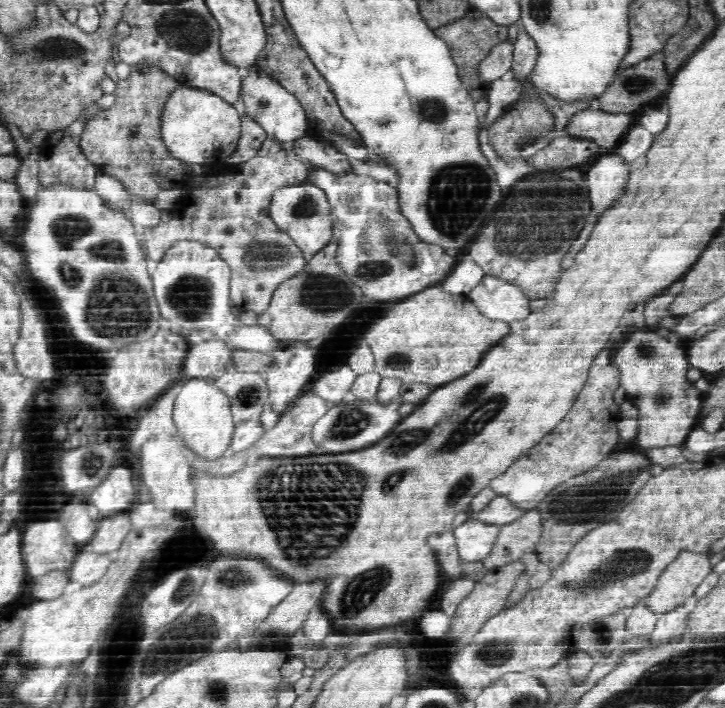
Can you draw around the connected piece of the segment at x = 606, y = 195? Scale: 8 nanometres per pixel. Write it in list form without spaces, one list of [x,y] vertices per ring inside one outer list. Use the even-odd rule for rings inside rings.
[[[614,152],[598,154],[592,160],[586,180],[596,212],[610,206],[610,202],[614,202],[618,194],[622,194],[622,186],[626,184],[626,174],[630,172],[628,166],[630,166],[628,161]]]

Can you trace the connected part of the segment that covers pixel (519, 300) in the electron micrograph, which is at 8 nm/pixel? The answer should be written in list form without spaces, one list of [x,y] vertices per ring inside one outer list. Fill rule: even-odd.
[[[485,275],[470,291],[470,298],[488,318],[502,318],[504,322],[528,316],[528,300],[512,282]]]

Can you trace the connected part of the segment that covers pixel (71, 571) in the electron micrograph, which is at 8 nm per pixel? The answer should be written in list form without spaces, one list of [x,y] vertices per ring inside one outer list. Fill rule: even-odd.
[[[79,552],[67,570],[69,580],[78,582],[83,587],[94,584],[104,576],[111,563],[108,554]]]

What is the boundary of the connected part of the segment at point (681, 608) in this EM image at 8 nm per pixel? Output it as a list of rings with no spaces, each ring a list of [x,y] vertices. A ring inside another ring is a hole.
[[[692,596],[674,606],[672,610],[662,612],[652,632],[651,643],[668,642],[672,637],[682,634],[686,618],[695,611],[696,603]]]

